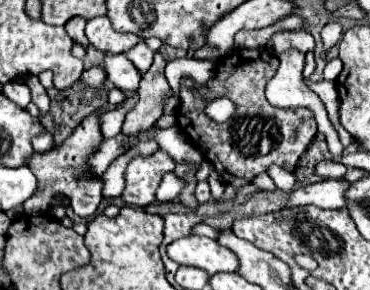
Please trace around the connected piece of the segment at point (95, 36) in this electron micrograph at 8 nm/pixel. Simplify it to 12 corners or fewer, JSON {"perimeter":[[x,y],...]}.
{"perimeter":[[108,16],[86,24],[92,46],[106,54],[126,52],[138,42],[132,32],[116,32]]}

